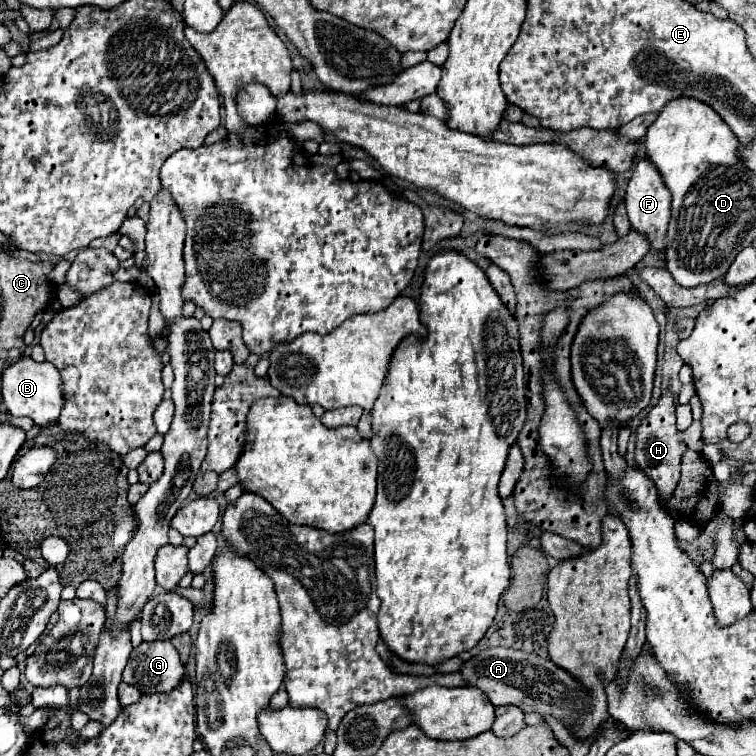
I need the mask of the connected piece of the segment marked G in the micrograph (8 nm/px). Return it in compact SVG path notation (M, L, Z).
M171 641L141 643L131 651L123 681L137 687L143 695L169 693L183 679L185 667Z

